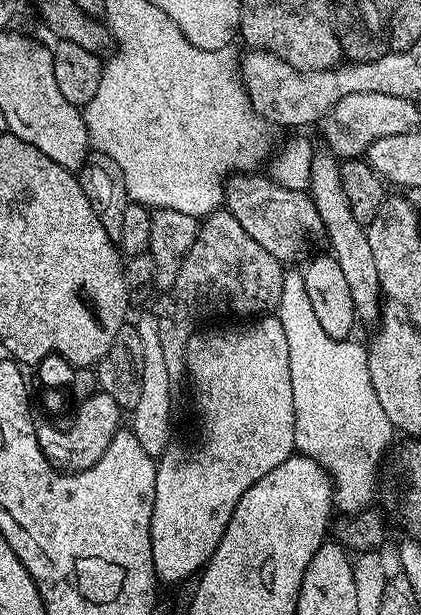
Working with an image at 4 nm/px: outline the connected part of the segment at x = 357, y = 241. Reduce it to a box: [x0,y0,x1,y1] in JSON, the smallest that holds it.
[309,150,384,325]

